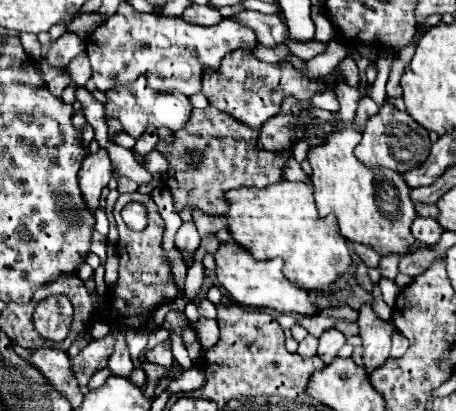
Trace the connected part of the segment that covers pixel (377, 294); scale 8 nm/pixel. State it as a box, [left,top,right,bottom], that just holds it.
[371,283,393,321]

